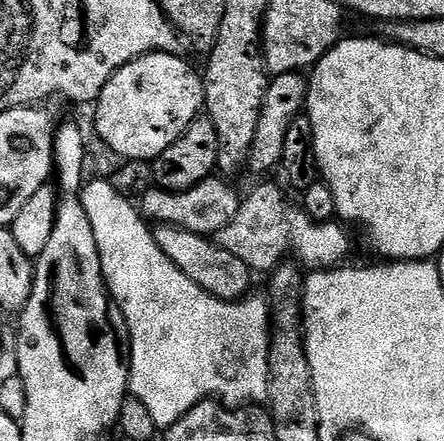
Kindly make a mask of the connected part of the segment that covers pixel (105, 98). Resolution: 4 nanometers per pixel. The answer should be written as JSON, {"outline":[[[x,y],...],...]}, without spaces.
{"outline":[[[148,52],[140,56],[138,60],[132,60],[127,66],[123,66],[103,86],[103,90],[95,101],[95,123],[97,132],[115,150],[115,154],[124,156],[128,160],[153,161],[191,122],[197,119],[199,113],[205,107],[205,81],[202,73],[197,72],[185,61],[184,55],[172,56],[166,52]]]}

